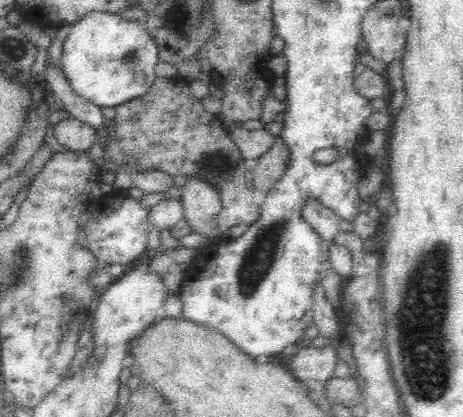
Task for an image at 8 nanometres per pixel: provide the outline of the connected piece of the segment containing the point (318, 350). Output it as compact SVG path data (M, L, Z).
M330 344L322 347L306 346L292 357L292 375L300 382L326 382L334 376L336 348Z

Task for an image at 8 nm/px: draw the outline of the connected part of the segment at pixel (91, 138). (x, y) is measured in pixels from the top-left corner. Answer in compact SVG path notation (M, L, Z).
M71 117L53 125L53 134L68 151L86 151L96 142L95 129Z

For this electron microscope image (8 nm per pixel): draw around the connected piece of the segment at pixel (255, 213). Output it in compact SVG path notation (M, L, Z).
M176 76L172 78L160 78L156 77L152 86L139 97L133 98L124 104L115 106L116 114L113 118L113 128L115 129L114 138L112 140L108 140L106 150L104 150L104 155L101 159L101 165L106 168L112 168L112 172L117 173L117 166L120 163L125 163L126 161L133 161L133 166L135 169L133 170L132 176L138 174L138 172L144 172L144 170L161 170L170 176L175 176L176 174L181 174L182 176L195 176L196 178L201 178L210 184L216 185L218 187L218 193L221 198L222 206L219 220L216 222L216 227L218 227L219 233L226 235L232 226L238 226L238 224L247 224L251 225L253 222L258 220L260 216L260 207L258 204L255 204L252 201L252 187L250 181L250 172L244 165L244 157L242 153L240 153L240 149L236 147L236 143L232 141L232 137L228 135L228 131L226 131L226 126L222 124L222 121L218 118L218 114L210 113L206 111L204 105L202 105L201 99L194 97L192 91L190 90L190 81L184 79L183 77Z

